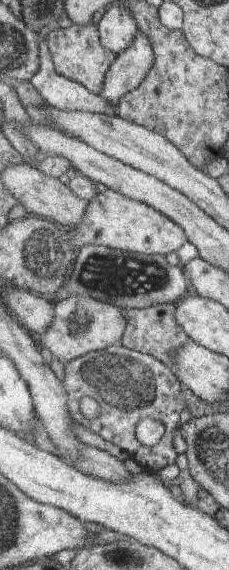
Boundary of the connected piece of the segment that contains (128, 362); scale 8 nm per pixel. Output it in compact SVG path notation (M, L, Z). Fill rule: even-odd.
M114 345L68 362L64 371L70 414L77 423L98 432L107 441L119 445L120 440L128 440L128 436L134 436L134 428L142 418L152 417L154 420L162 421L167 432L164 438L154 446L141 445L137 451L142 453L144 460L135 459L135 461L147 471L162 470L175 464L178 454L174 450L174 438L176 432L180 432L180 428L176 427L187 406L183 384L166 363L148 353ZM86 396L98 400L102 408L100 419L90 420L81 412L81 402Z

